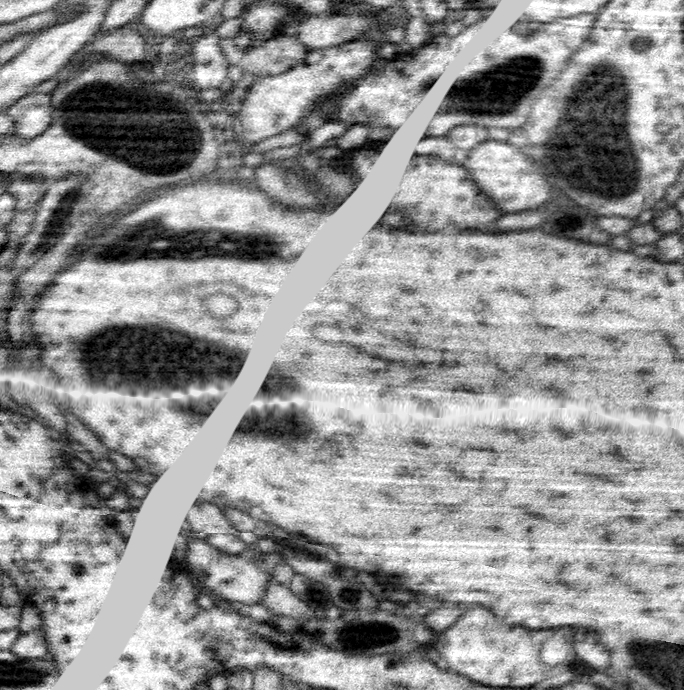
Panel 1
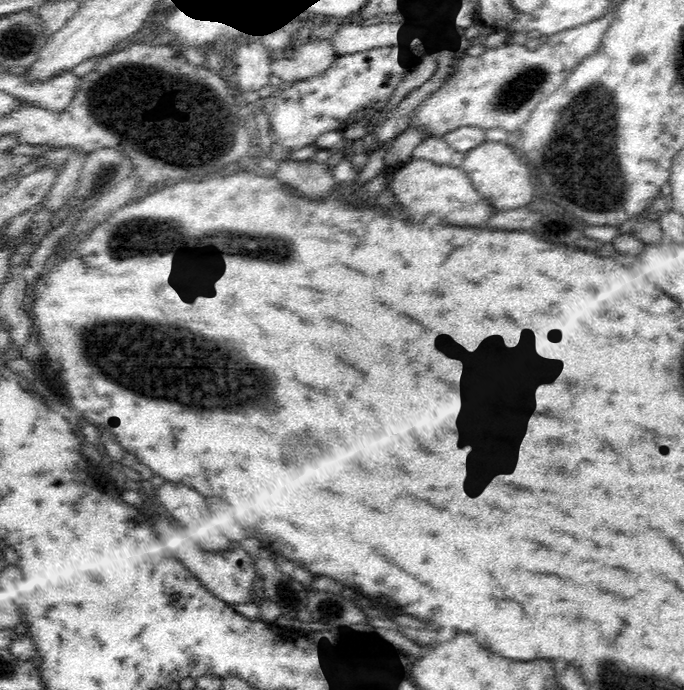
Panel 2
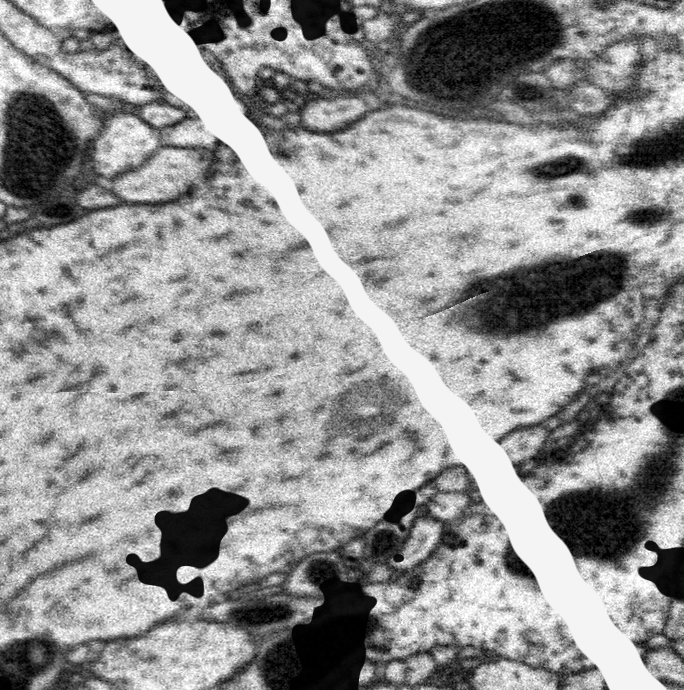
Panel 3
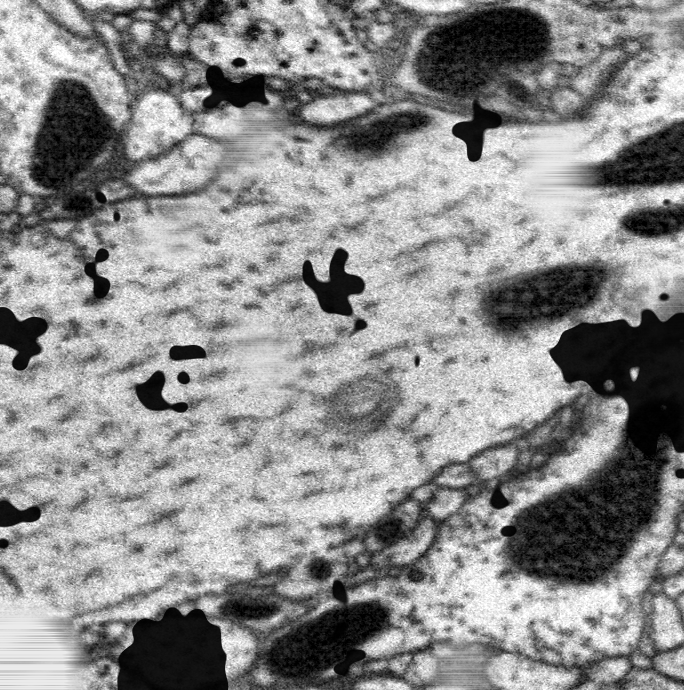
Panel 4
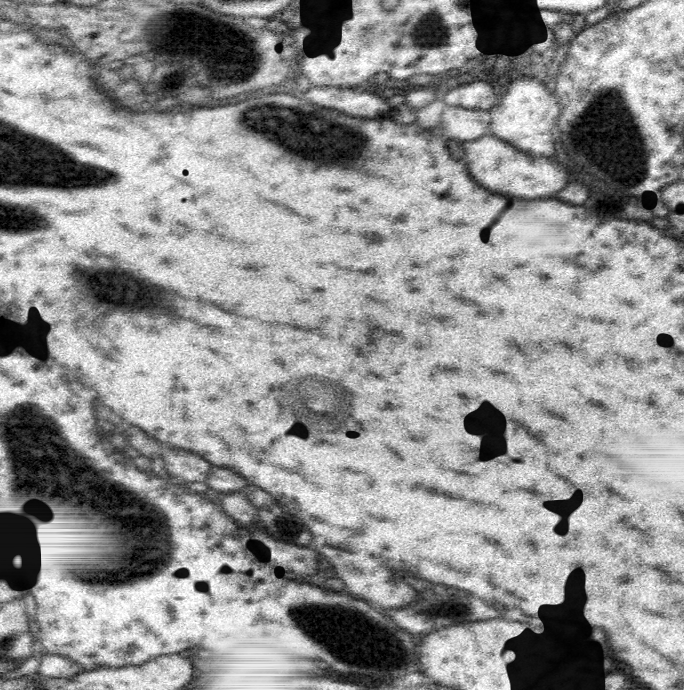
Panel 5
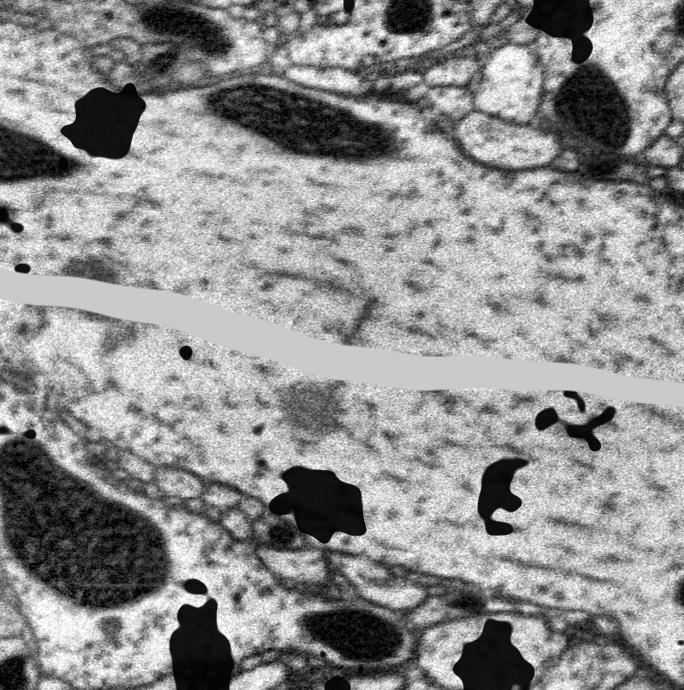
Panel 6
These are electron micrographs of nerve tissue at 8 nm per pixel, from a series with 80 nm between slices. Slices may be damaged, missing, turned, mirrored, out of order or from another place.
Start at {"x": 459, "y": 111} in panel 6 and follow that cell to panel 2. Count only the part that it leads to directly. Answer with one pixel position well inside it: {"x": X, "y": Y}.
{"x": 435, "y": 150}

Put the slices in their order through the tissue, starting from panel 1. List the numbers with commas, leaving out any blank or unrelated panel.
1, 2, 3, 4, 5, 6

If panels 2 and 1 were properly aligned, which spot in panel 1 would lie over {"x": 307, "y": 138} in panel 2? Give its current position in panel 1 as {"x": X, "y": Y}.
{"x": 276, "y": 130}

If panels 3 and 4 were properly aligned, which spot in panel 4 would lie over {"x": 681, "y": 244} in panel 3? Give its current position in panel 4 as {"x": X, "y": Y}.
{"x": 652, "y": 257}

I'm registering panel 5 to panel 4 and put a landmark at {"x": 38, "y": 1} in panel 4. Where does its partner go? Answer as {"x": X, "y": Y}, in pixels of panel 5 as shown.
{"x": 645, "y": 1}

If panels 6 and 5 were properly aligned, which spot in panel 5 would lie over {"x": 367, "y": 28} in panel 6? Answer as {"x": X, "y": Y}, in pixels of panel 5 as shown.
{"x": 387, "y": 43}

